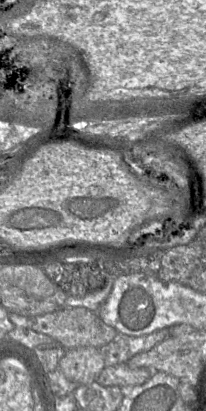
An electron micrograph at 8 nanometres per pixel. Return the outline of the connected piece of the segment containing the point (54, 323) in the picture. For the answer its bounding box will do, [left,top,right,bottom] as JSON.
[29,307,118,349]

